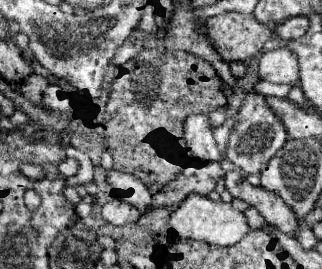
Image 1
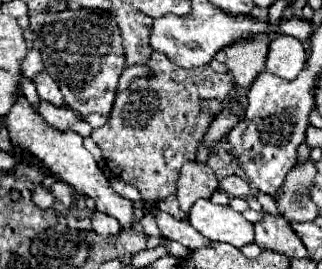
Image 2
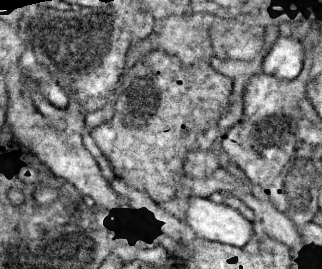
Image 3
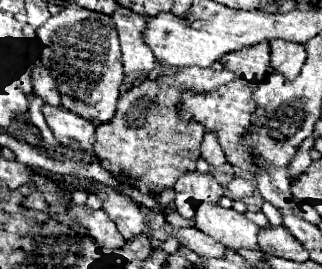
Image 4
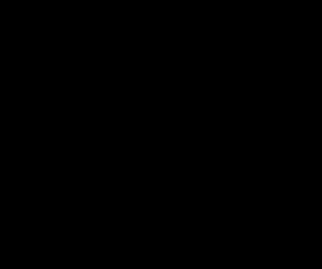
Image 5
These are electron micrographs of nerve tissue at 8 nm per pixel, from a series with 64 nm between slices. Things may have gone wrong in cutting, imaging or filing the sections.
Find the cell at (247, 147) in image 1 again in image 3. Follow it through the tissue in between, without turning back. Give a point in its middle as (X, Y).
(269, 139)

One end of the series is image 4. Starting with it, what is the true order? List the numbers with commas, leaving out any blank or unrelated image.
4, 2, 3, 1

